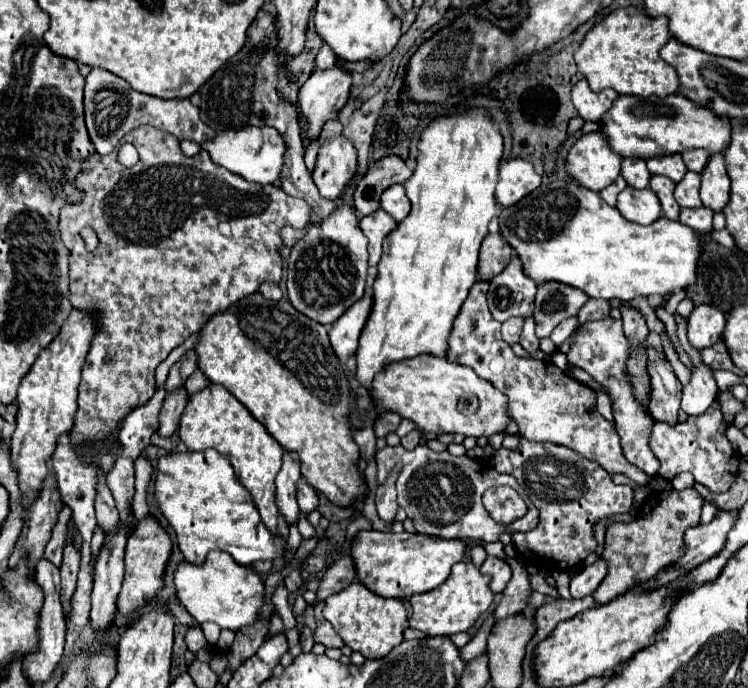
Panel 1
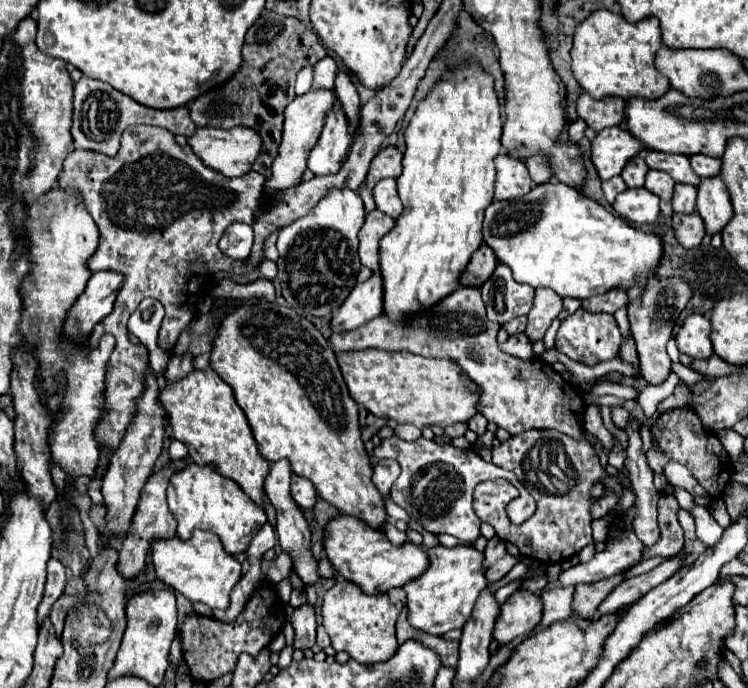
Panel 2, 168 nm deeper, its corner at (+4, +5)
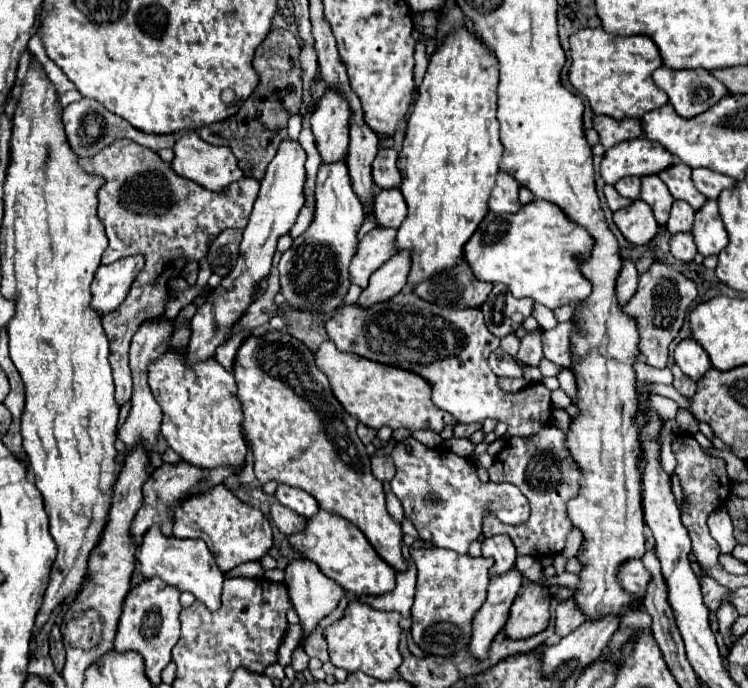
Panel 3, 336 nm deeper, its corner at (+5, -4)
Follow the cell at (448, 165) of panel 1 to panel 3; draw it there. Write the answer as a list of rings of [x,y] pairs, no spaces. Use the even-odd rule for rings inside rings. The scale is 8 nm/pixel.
[[[466,28],[454,30],[452,34],[444,36],[444,40],[436,48],[436,52],[428,58],[428,70],[426,70],[424,80],[422,80],[422,84],[418,88],[418,98],[416,98],[414,110],[412,110],[412,114],[408,118],[408,132],[406,132],[406,138],[404,138],[404,146],[402,146],[402,152],[398,156],[398,170],[402,174],[402,186],[400,186],[400,190],[402,190],[406,206],[408,206],[408,216],[402,222],[402,226],[398,228],[398,236],[396,236],[396,246],[402,252],[394,254],[392,260],[388,260],[384,266],[380,266],[380,270],[376,270],[376,274],[372,274],[368,288],[364,288],[362,294],[360,294],[360,300],[358,300],[360,306],[372,306],[374,302],[382,302],[382,300],[388,300],[388,298],[396,296],[406,286],[406,278],[408,278],[408,286],[414,286],[414,284],[430,278],[432,274],[436,274],[440,270],[456,266],[456,262],[462,260],[464,244],[468,242],[468,238],[474,234],[476,226],[482,222],[482,218],[488,212],[488,196],[490,196],[490,192],[494,188],[496,174],[498,174],[498,164],[500,164],[500,158],[502,158],[502,152],[504,152],[502,142],[500,142],[500,132],[498,132],[498,120],[496,120],[496,86],[498,86],[498,62],[496,62],[496,56],[492,56],[492,50],[474,32],[470,32]],[[404,248],[412,250],[412,270],[410,270],[408,250],[404,250]]]

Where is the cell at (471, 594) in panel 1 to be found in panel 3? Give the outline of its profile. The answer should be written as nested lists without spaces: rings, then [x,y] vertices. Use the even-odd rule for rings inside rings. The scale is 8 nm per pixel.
[[[410,548],[412,562],[418,568],[418,584],[416,598],[412,606],[412,638],[426,652],[434,656],[452,656],[468,648],[472,638],[472,618],[486,602],[486,586],[488,586],[488,568],[494,565],[492,558],[472,558],[468,554],[456,554],[454,550],[444,548]]]

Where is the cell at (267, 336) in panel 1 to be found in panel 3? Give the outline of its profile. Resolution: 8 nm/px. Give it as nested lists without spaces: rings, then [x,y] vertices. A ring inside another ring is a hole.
[[[270,330],[262,338],[250,336],[238,350],[234,378],[244,412],[242,428],[254,452],[254,472],[258,482],[266,484],[270,480],[276,480],[306,490],[316,498],[322,510],[338,514],[358,526],[386,564],[390,564],[396,572],[406,572],[408,562],[402,556],[402,530],[386,510],[382,482],[372,474],[370,456],[356,436],[358,420],[350,418],[350,414],[332,396],[328,378],[314,364],[312,350],[308,350],[302,342],[286,332]]]

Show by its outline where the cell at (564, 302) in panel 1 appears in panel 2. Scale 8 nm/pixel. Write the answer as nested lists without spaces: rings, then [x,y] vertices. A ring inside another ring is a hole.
[[[537,289],[533,309],[527,315],[529,323],[527,323],[525,335],[531,341],[543,339],[551,321],[561,313],[561,309],[563,309],[563,297],[557,297],[557,293],[553,293],[553,289]]]

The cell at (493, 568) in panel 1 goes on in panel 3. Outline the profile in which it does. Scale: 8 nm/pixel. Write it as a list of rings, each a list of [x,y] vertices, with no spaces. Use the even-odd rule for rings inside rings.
[[[490,536],[482,542],[482,556],[492,556],[494,566],[490,568],[490,576],[504,574],[514,568],[516,548],[508,536]]]

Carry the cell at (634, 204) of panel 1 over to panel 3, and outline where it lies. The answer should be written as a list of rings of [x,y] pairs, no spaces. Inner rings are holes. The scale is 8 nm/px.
[[[634,200],[630,206],[614,212],[614,224],[634,246],[648,244],[658,232],[658,224],[652,216],[652,210],[650,206],[644,206],[642,200]]]

